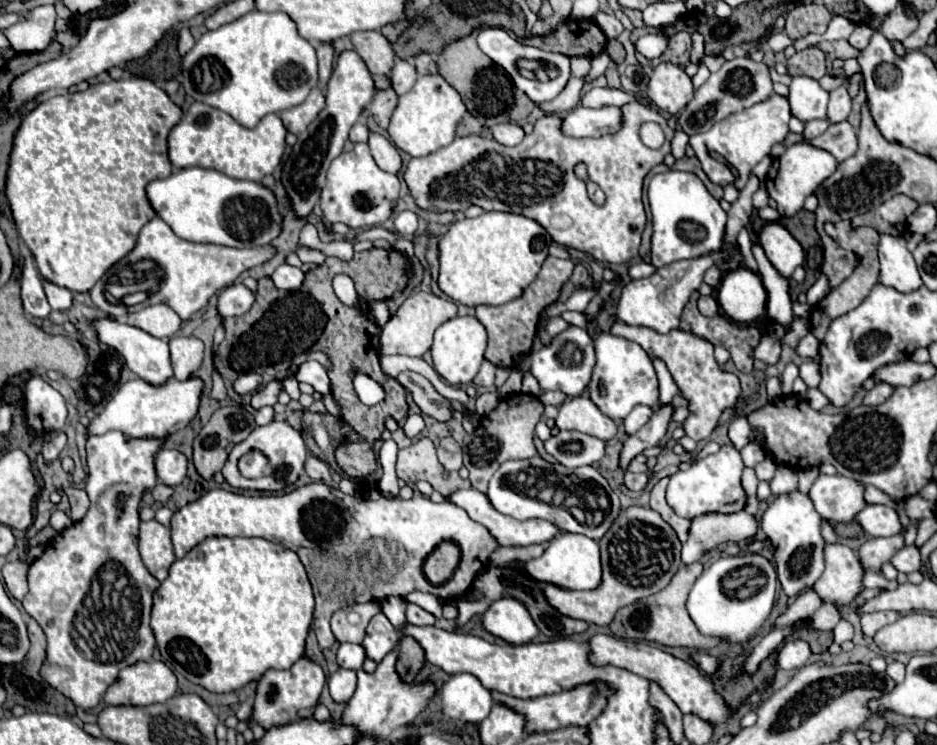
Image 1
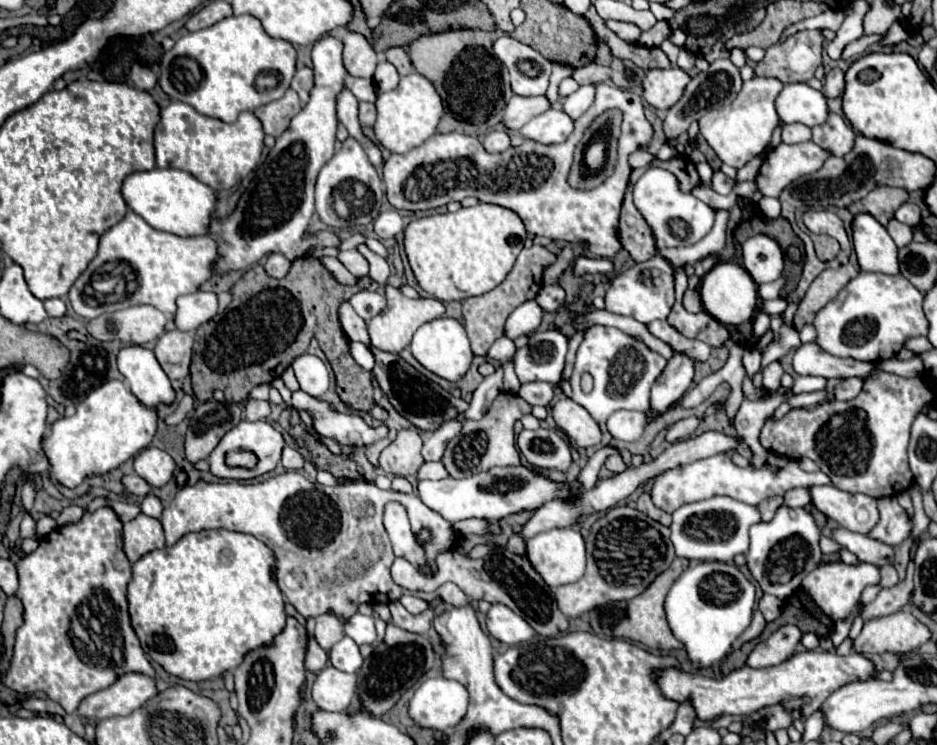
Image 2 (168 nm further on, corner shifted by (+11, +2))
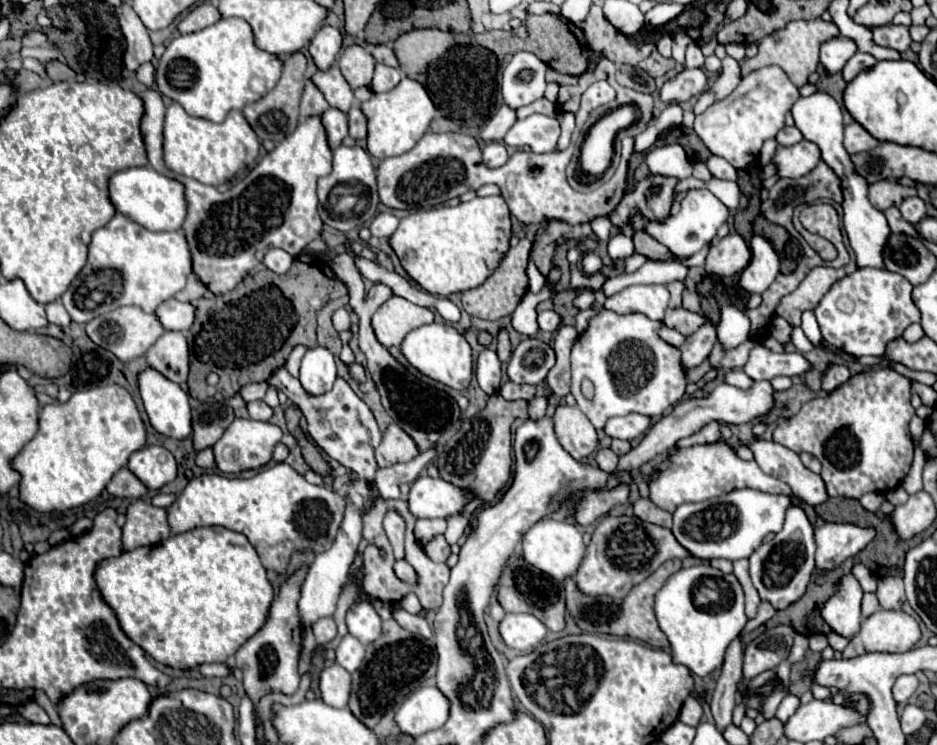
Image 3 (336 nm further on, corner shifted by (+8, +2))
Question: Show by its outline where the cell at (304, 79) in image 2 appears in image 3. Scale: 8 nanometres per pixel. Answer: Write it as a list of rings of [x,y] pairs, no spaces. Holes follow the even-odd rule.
[[[307,80],[305,84],[305,92],[301,98],[301,120],[311,118],[311,116],[321,116],[325,110],[329,108],[329,104],[325,102],[325,96],[313,86],[311,80]]]

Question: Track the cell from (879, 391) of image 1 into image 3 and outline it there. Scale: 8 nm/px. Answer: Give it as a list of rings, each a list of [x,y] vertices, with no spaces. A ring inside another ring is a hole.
[[[831,364],[831,366],[827,366],[827,372],[825,372],[823,378],[821,378],[821,388],[823,388],[825,392],[831,392],[831,390],[835,390],[837,386],[841,386],[843,382],[847,382],[849,376],[851,376],[851,374],[849,374],[847,366]]]

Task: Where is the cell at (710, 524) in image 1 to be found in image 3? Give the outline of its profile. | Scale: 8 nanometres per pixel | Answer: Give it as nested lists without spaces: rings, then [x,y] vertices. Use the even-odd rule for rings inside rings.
[[[743,488],[725,496],[711,498],[695,504],[681,504],[673,512],[673,534],[677,542],[701,560],[749,558],[769,532],[779,532],[783,526],[785,510],[791,504],[789,496],[773,496],[759,490]]]

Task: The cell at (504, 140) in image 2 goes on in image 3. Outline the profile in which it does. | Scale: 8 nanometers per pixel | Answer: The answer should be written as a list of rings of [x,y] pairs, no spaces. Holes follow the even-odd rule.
[[[501,142],[485,144],[485,148],[483,148],[483,162],[485,162],[485,166],[497,168],[497,166],[503,166],[507,160],[509,160],[509,156],[507,156],[507,150],[505,150],[505,146]]]

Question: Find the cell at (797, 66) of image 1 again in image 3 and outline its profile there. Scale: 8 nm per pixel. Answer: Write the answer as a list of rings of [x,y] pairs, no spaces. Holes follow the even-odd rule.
[[[815,18],[815,20],[795,20],[795,22],[789,22],[785,28],[765,36],[761,42],[759,42],[759,52],[757,56],[753,58],[747,58],[741,62],[741,76],[747,76],[749,72],[753,70],[759,70],[763,66],[779,66],[785,70],[785,74],[789,76],[789,80],[801,88],[803,84],[807,84],[807,78],[809,74],[813,74],[819,66],[819,48],[823,42],[831,40],[831,38],[837,38],[839,36],[839,30],[833,22],[825,22],[821,18]]]

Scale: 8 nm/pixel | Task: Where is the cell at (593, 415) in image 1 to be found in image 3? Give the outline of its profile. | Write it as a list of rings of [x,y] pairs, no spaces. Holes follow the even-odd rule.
[[[561,404],[555,414],[555,434],[561,446],[575,458],[583,460],[597,448],[597,432],[589,418],[577,408]]]

